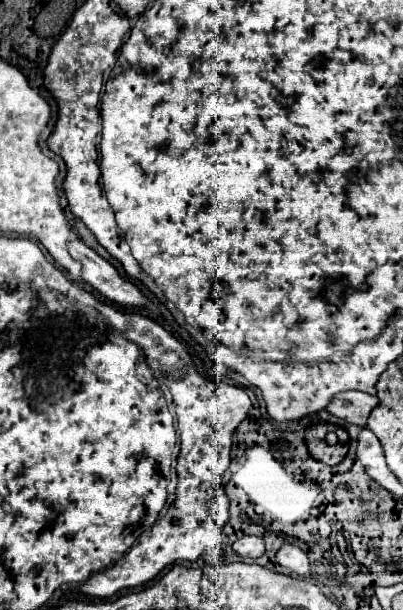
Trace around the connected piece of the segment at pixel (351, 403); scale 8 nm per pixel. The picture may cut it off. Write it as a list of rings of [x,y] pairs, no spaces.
[[[346,391],[332,397],[332,401],[326,405],[326,411],[332,413],[338,419],[344,419],[352,425],[366,427],[366,419],[374,407],[378,407],[376,395],[366,395],[362,391]]]

